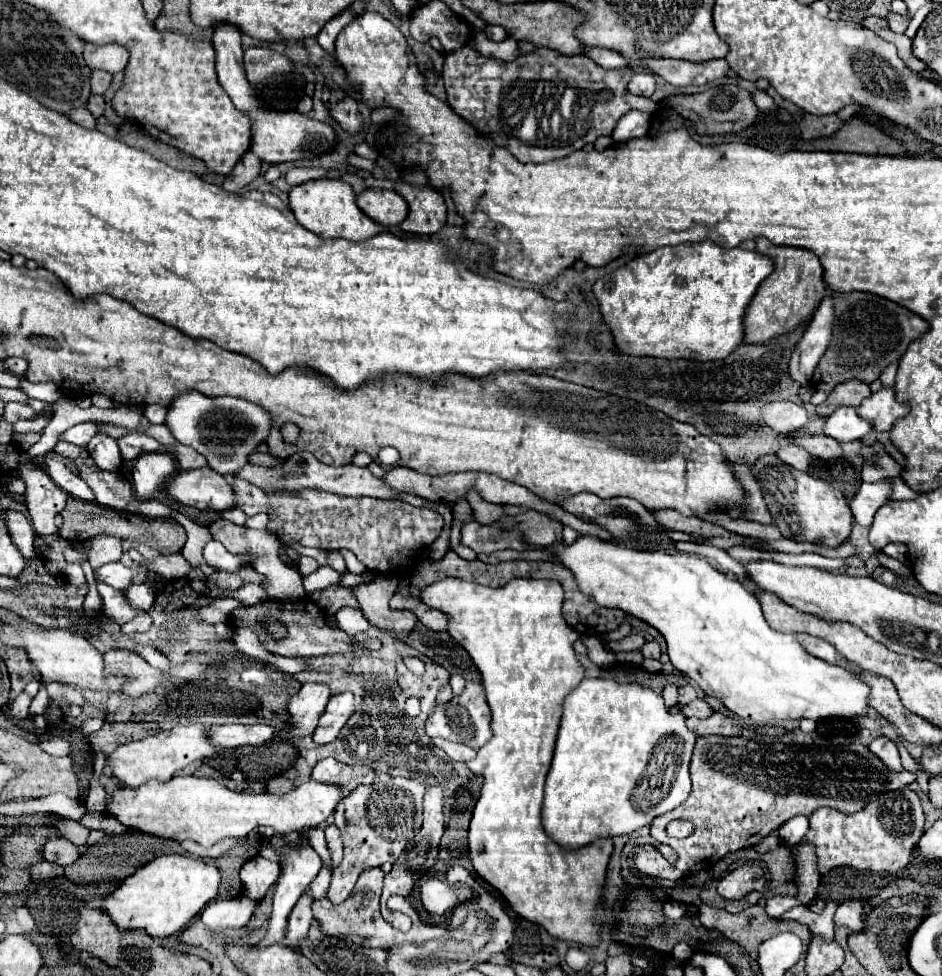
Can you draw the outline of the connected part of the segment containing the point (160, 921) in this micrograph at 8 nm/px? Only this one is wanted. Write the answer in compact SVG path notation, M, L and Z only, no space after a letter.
M159 856L127 876L99 906L119 930L145 930L153 938L181 932L217 896L221 874L215 866L189 856Z

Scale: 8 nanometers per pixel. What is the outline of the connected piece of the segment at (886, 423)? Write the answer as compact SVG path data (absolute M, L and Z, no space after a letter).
M881 388L877 394L869 396L865 402L861 402L861 406L857 408L857 414L867 420L873 430L883 432L883 430L891 430L893 422L901 416L905 416L909 412L909 406L899 404L895 400L895 392L893 388Z

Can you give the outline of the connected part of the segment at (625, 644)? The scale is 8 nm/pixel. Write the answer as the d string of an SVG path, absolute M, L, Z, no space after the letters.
M629 634L625 636L623 640L617 640L617 642L609 642L607 648L611 652L631 652L631 650L641 650L641 646L645 644L645 638L639 636L639 634Z

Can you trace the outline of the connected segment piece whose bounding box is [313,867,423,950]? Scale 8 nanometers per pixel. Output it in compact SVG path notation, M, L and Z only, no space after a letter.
M371 868L363 871L351 892L351 896L343 902L343 904L331 904L327 898L323 898L321 902L313 902L313 914L315 920L321 924L321 930L329 936L347 940L347 942L357 942L361 946L371 946L371 948L389 948L391 944L421 944L421 932L419 932L419 916L417 912L409 906L409 916L413 920L413 926L407 934L397 932L395 928L391 928L385 920L383 920L380 912L380 897L383 888L383 880L385 874L381 868Z

